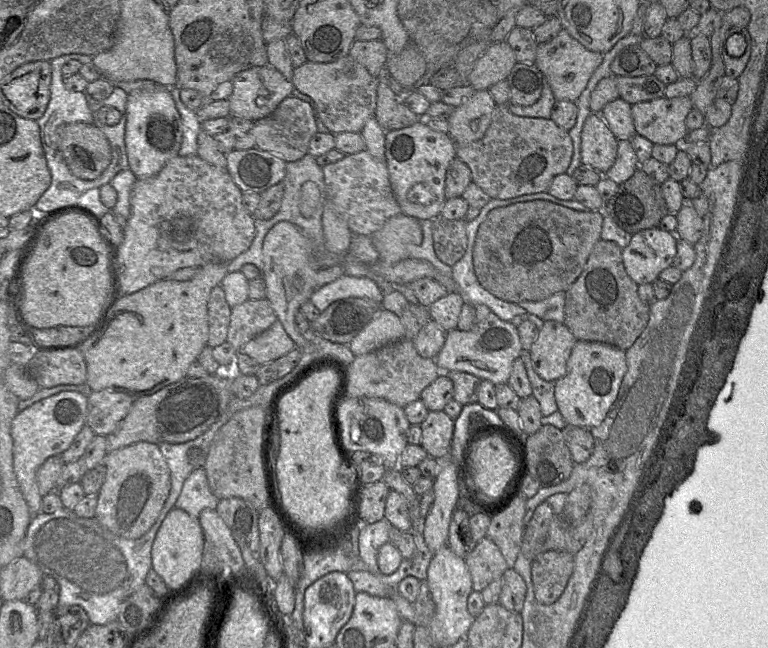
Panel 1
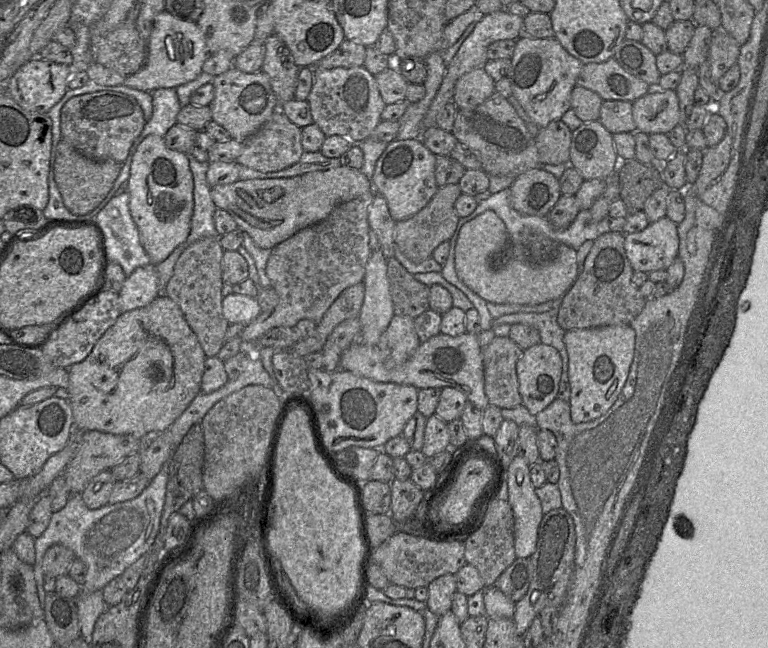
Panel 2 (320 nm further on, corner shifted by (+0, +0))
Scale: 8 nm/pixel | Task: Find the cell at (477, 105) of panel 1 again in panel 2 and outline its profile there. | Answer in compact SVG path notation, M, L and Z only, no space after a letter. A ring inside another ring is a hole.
M484 67L467 72L455 85L453 98L455 105L460 110L479 106L496 92L494 83Z

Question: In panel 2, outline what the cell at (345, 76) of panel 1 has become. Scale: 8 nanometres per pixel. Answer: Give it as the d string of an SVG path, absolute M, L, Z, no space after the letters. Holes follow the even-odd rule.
M364 66L352 68L314 68L314 81L307 98L314 124L325 136L340 135L360 144L370 138L374 129L381 122L381 115L386 106L375 77Z

